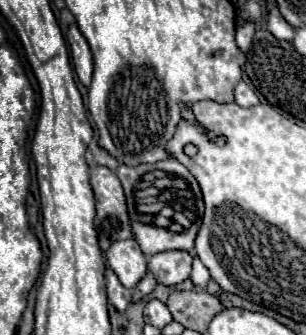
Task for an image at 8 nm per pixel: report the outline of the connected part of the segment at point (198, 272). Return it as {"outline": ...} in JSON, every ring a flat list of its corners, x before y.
{"outline":[[197,255,193,257,193,271,191,271,191,277,189,277,189,279,193,281,193,285,195,285,195,287,201,287,201,289,205,289,205,287,207,287,207,283,209,283,209,279,211,279,211,275,209,275,207,267,199,261,199,257,197,257]]}

